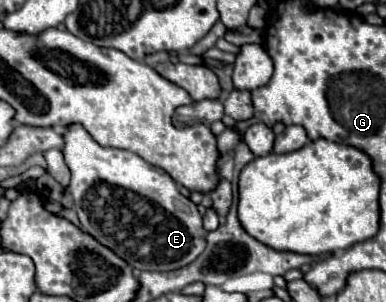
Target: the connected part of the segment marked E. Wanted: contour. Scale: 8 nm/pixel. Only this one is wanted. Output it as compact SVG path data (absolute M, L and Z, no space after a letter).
M68 124L64 132L64 160L72 172L70 194L74 198L74 210L82 222L82 230L98 238L104 246L114 250L120 258L130 262L134 270L178 270L194 262L204 246L206 232L202 228L202 216L196 204L190 198L182 196L176 188L176 182L162 170L148 162L144 162L134 152L122 152L116 148L100 146L82 124Z

